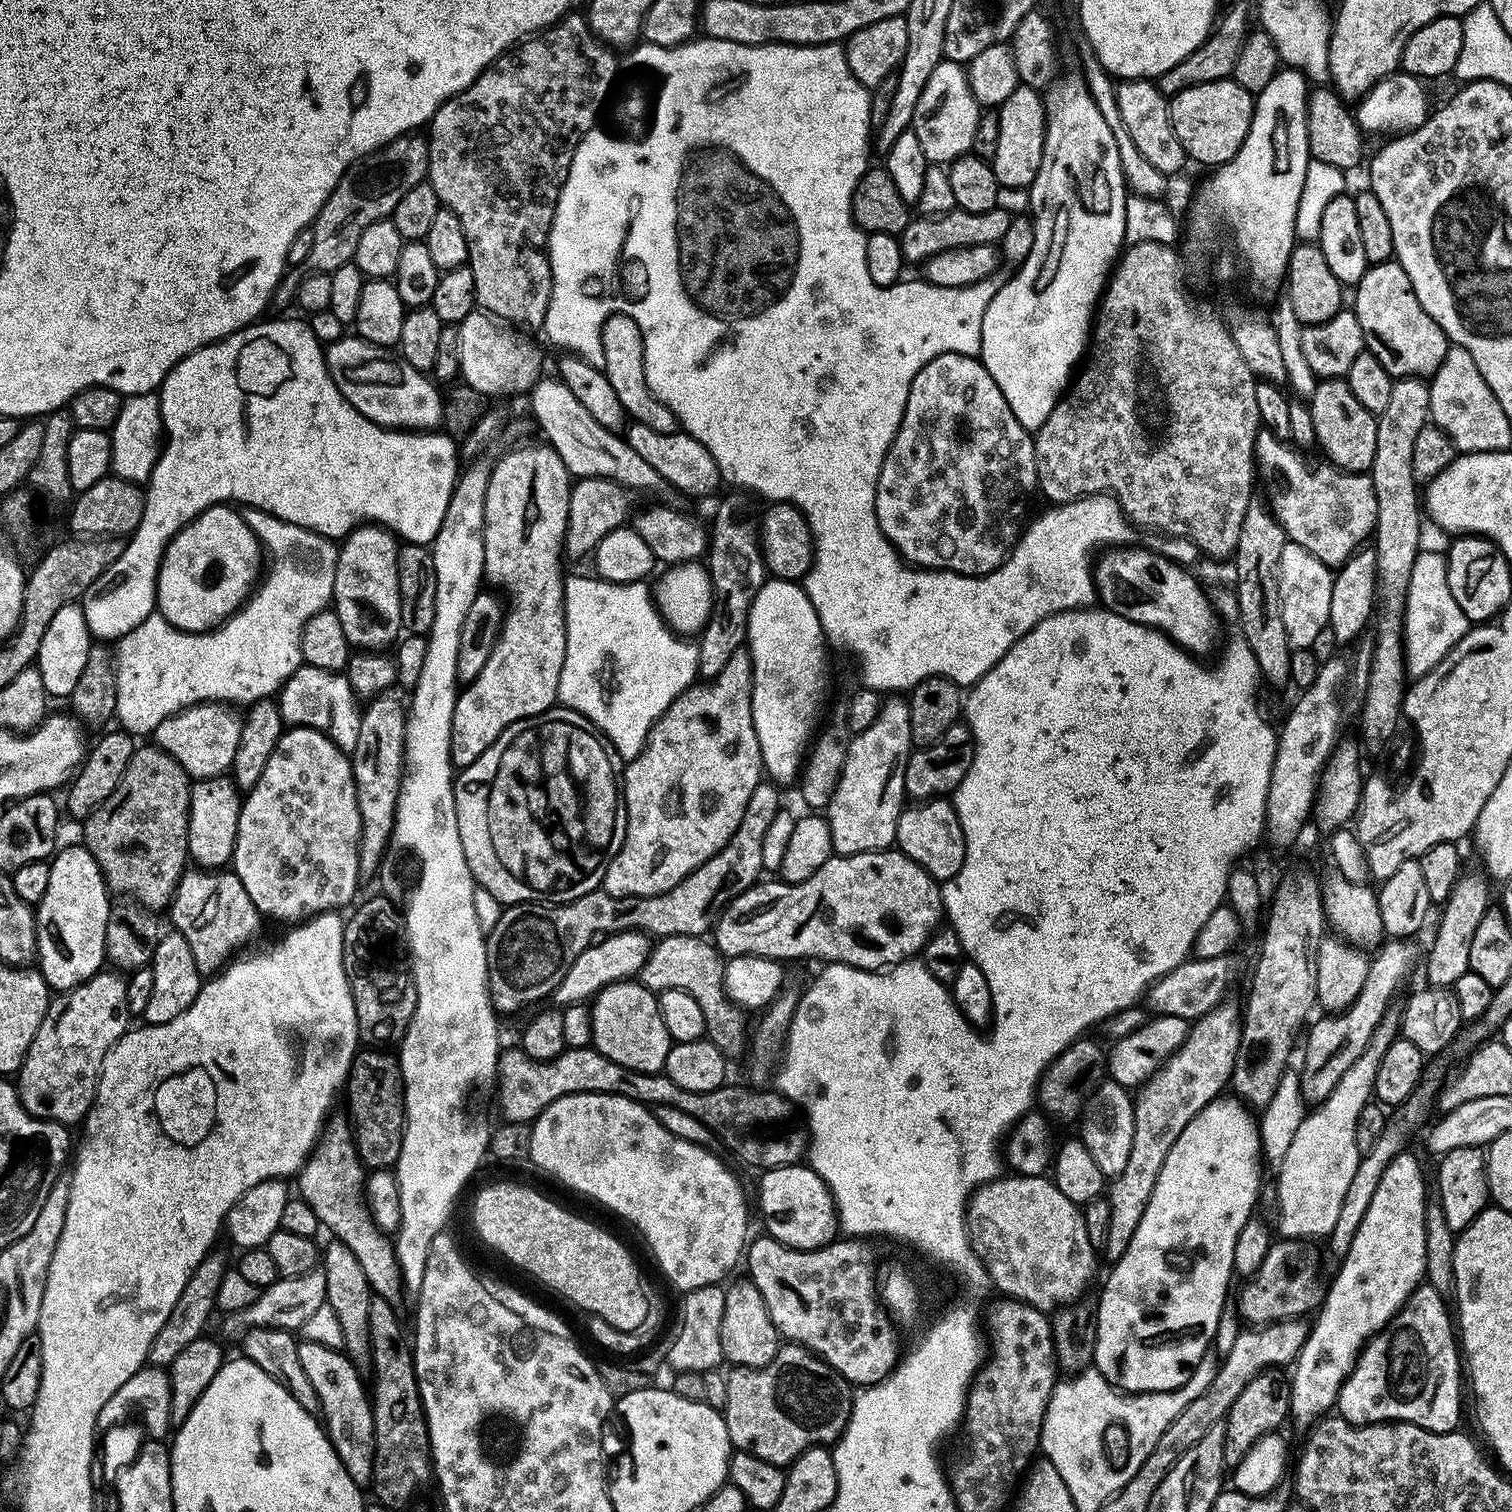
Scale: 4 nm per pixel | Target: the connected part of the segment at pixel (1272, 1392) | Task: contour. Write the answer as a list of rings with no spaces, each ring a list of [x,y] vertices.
[[[1265,1370],[1260,1376],[1248,1383],[1238,1394],[1238,1400],[1228,1411],[1228,1419],[1224,1424],[1226,1442],[1224,1443],[1225,1469],[1234,1470],[1254,1450],[1254,1446],[1263,1436],[1271,1436],[1281,1431],[1284,1423],[1289,1423],[1292,1414],[1292,1390],[1287,1379],[1279,1376],[1279,1371]]]

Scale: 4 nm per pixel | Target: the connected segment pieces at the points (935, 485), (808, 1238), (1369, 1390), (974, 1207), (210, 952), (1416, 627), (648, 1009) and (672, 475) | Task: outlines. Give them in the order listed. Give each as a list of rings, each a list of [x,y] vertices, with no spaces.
[[[946,354],[934,358],[934,362],[927,364],[910,386],[910,398],[906,402],[902,426],[884,459],[876,495],[878,522],[886,538],[893,544],[903,560],[917,570],[953,572],[959,576],[989,576],[1008,561],[1009,556],[1012,555],[1012,549],[1021,539],[1022,529],[1029,519],[1028,499],[1034,494],[1037,495],[1039,486],[1040,475],[1038,474],[1036,442],[1033,433],[1027,432],[1022,422],[1014,418],[1014,410],[1010,410],[1010,402],[1006,402],[1006,394],[998,390],[998,382],[994,382],[994,378],[986,370],[984,363],[971,356]]]
[[[791,1164],[785,1168],[769,1168],[761,1176],[764,1177],[760,1180],[760,1212],[768,1227],[765,1228],[767,1235],[799,1252],[817,1252],[837,1243],[841,1227],[836,1200],[811,1166]]]
[[[1421,1286],[1392,1323],[1364,1347],[1356,1369],[1342,1386],[1338,1412],[1355,1428],[1364,1428],[1368,1424],[1413,1424],[1434,1434],[1455,1432],[1461,1427],[1460,1376],[1462,1380],[1462,1349],[1449,1301],[1438,1294],[1438,1290]]]
[[[1012,1174],[1009,1180],[1001,1178],[992,1184],[986,1184],[982,1188],[977,1188],[972,1195],[972,1199],[968,1206],[968,1237],[972,1243],[974,1254],[984,1263],[984,1271],[988,1273],[988,1279],[994,1285],[997,1284],[1001,1288],[1003,1295],[1010,1300],[1019,1300],[1022,1304],[1029,1304],[1031,1308],[1037,1308],[1039,1312],[1045,1314],[1055,1313],[1057,1310],[1063,1310],[1069,1306],[1075,1305],[1077,1302],[1083,1301],[1084,1291],[1092,1284],[1092,1279],[1096,1276],[1096,1256],[1098,1249],[1091,1245],[1090,1233],[1087,1230],[1087,1222],[1085,1213],[1082,1211],[1081,1205],[1072,1204],[1070,1198],[1066,1198],[1066,1194],[1062,1194],[1062,1190],[1058,1190],[1058,1186],[1047,1175],[1043,1176],[1022,1176]]]
[[[194,868],[186,872],[168,914],[172,916],[173,929],[190,943],[202,978],[219,975],[235,957],[234,952],[248,945],[264,923],[263,915],[252,902],[240,878],[228,870]]]
[[[1421,551],[1414,562],[1414,574],[1408,591],[1408,609],[1404,615],[1404,657],[1408,660],[1409,677],[1430,674],[1462,642],[1470,630],[1466,614],[1458,610],[1448,585],[1448,561],[1445,553]]]
[[[639,982],[612,984],[595,996],[591,1009],[594,1022],[592,1044],[597,1052],[630,1070],[663,1073],[674,1041],[667,1032],[657,993]]]
[[[632,424],[627,429],[626,439],[631,448],[638,450],[638,455],[646,463],[654,466],[658,474],[662,474],[669,489],[677,488],[688,496],[712,496],[719,490],[720,484],[722,485],[718,462],[714,462],[710,450],[706,450],[702,442],[698,442],[683,430],[674,434],[654,434],[654,430],[646,430],[646,426]]]

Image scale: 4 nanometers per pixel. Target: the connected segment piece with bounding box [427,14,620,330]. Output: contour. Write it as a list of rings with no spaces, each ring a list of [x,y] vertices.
[[[587,15],[565,16],[560,23],[549,28],[547,32],[525,40],[524,43],[516,45],[511,52],[507,52],[505,56],[500,56],[480,75],[478,82],[474,82],[474,86],[470,86],[450,102],[446,102],[446,106],[442,106],[442,110],[438,110],[438,114],[430,125],[432,165],[428,167],[427,183],[434,186],[434,194],[438,194],[441,205],[449,208],[454,214],[458,214],[458,222],[462,222],[462,230],[466,230],[466,242],[470,246],[467,267],[471,268],[474,274],[477,305],[488,315],[505,321],[509,325],[524,326],[520,324],[529,324],[536,330],[543,329],[544,319],[552,297],[552,263],[548,257],[548,239],[552,233],[556,207],[560,201],[562,190],[570,178],[570,166],[574,166],[574,154],[576,153],[574,146],[579,146],[597,128],[601,123],[602,113],[609,103],[608,95],[611,94],[612,87],[616,84],[616,71],[620,68],[616,56],[617,53],[613,49],[603,44],[593,34],[591,26],[588,25]]]

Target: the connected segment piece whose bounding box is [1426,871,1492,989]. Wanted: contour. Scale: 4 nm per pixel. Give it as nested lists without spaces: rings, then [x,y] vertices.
[[[1469,871],[1460,877],[1458,886],[1454,888],[1451,898],[1444,905],[1444,916],[1440,922],[1430,956],[1426,964],[1427,982],[1433,988],[1455,987],[1464,974],[1470,972],[1471,943],[1474,942],[1475,931],[1482,924],[1485,914],[1492,906],[1490,901],[1491,881],[1483,874]]]

